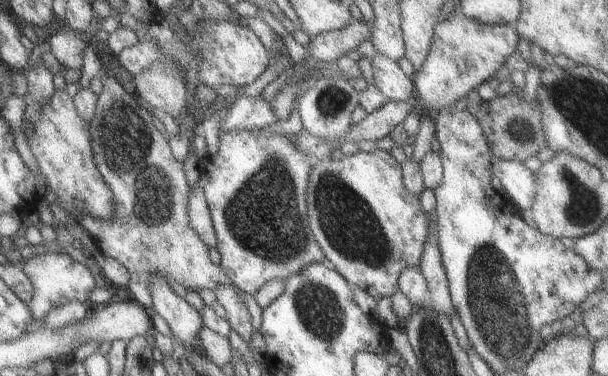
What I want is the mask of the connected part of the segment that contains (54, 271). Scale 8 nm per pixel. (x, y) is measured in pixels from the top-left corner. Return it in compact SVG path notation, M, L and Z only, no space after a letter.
M64 253L32 255L31 257L24 257L21 262L22 272L26 275L33 288L30 300L25 303L32 319L42 319L50 309L62 305L60 304L61 298L64 298L66 303L77 300L90 307L88 294L95 287L95 284L89 266L72 260Z

